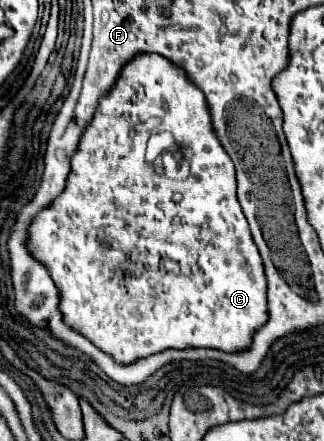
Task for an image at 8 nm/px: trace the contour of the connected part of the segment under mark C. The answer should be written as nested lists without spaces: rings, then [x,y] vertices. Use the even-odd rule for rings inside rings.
[[[138,55],[138,59],[132,59],[132,63],[128,63],[122,69],[122,75],[118,77],[116,87],[112,87],[110,95],[106,95],[106,99],[102,99],[90,127],[84,131],[82,143],[78,147],[78,155],[74,155],[74,159],[72,159],[72,173],[70,173],[66,191],[62,193],[62,199],[56,199],[50,205],[50,209],[42,211],[40,219],[36,219],[32,223],[28,245],[30,245],[30,251],[34,253],[34,257],[42,259],[42,263],[46,263],[50,275],[54,275],[54,281],[58,283],[58,289],[62,289],[60,307],[62,307],[64,321],[70,327],[74,327],[76,331],[80,331],[82,335],[90,337],[90,341],[94,345],[98,345],[102,351],[110,353],[118,363],[132,363],[138,357],[146,357],[150,353],[158,353],[158,351],[168,348],[212,347],[212,349],[222,349],[222,351],[240,351],[240,349],[246,349],[250,345],[252,333],[262,323],[266,323],[266,319],[268,319],[264,267],[262,267],[262,259],[258,255],[258,249],[252,241],[248,221],[246,221],[246,217],[240,209],[240,203],[236,199],[234,165],[232,165],[228,153],[222,149],[220,141],[216,139],[216,135],[212,131],[208,105],[206,105],[206,99],[204,99],[202,91],[186,79],[186,75],[180,71],[180,67],[176,67],[174,63],[162,59],[160,55]],[[162,131],[172,133],[178,141],[186,143],[192,151],[190,177],[184,183],[164,179],[162,175],[150,175],[150,171],[144,163],[144,151],[146,151],[148,137],[154,135],[154,133],[162,133]],[[176,191],[182,193],[180,201],[172,199],[172,195]],[[180,337],[181,344],[170,344],[170,341],[176,341]]]

